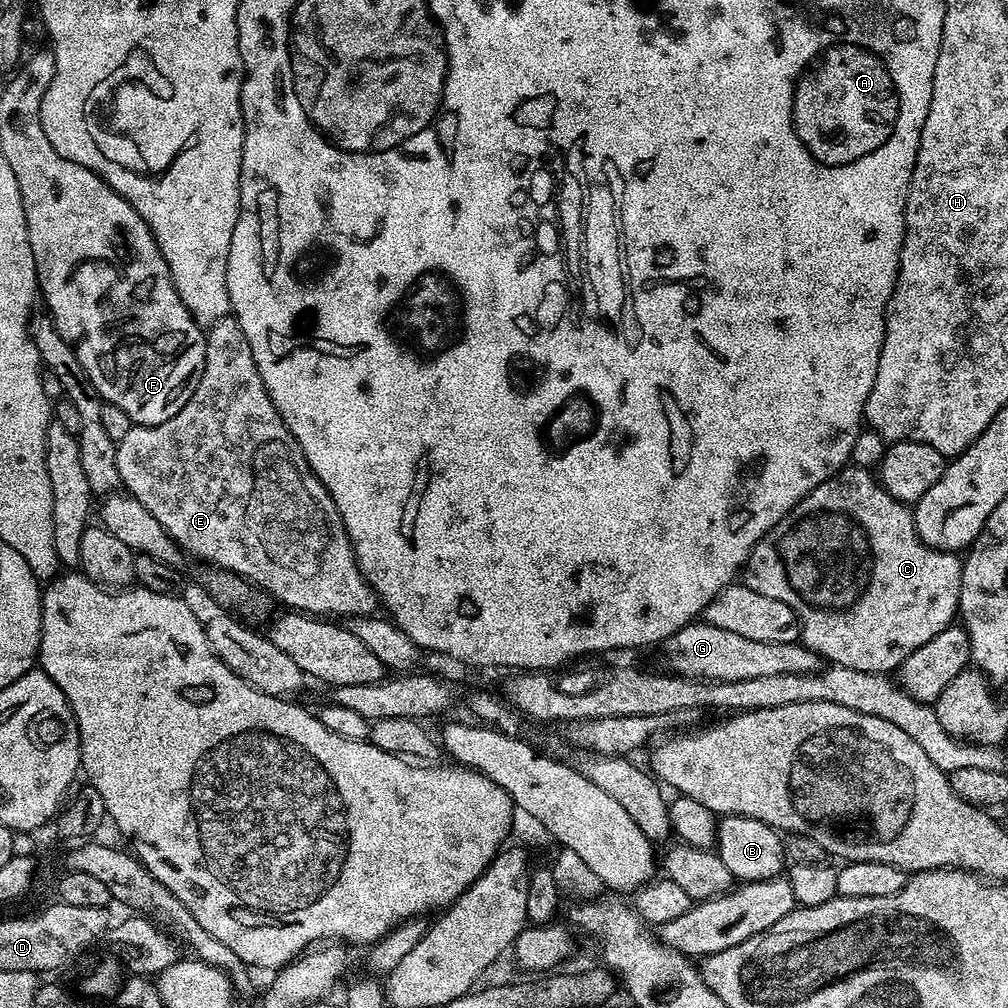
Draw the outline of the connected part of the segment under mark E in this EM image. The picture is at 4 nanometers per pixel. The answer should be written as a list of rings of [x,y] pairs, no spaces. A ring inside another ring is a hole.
[[[229,314],[224,316],[218,322],[214,322],[206,332],[206,358],[204,359],[204,369],[202,370],[202,378],[198,382],[198,386],[194,390],[194,394],[190,398],[190,402],[186,402],[186,406],[182,406],[182,410],[178,410],[178,414],[174,414],[174,418],[166,418],[166,422],[162,422],[158,426],[142,426],[137,424],[130,430],[130,434],[126,434],[126,438],[122,438],[116,446],[118,454],[118,474],[120,475],[120,483],[123,491],[128,495],[138,498],[138,502],[142,502],[142,506],[146,506],[146,510],[150,510],[150,514],[154,514],[154,518],[158,518],[158,522],[162,522],[162,530],[166,530],[166,534],[170,534],[170,538],[174,538],[179,544],[181,551],[187,555],[192,554],[194,557],[204,560],[203,563],[212,565],[213,567],[226,569],[228,572],[236,573],[245,580],[251,581],[256,587],[263,589],[277,603],[284,603],[285,607],[293,611],[301,611],[305,614],[315,616],[329,616],[332,618],[349,618],[351,616],[367,616],[375,613],[378,608],[378,597],[373,592],[372,587],[368,585],[368,580],[361,574],[360,568],[357,566],[356,555],[353,553],[352,543],[349,541],[348,532],[345,524],[342,522],[341,515],[334,506],[334,498],[331,498],[329,491],[326,490],[322,482],[310,470],[310,466],[306,462],[306,458],[302,454],[302,450],[298,446],[298,442],[294,438],[294,434],[290,434],[290,430],[286,426],[286,422],[282,422],[282,418],[278,414],[278,410],[274,406],[274,402],[270,398],[270,394],[266,390],[266,386],[262,382],[262,374],[258,374],[258,366],[254,362],[254,354],[250,354],[250,342],[246,342],[246,334],[242,334],[242,326],[238,326],[235,316]]]

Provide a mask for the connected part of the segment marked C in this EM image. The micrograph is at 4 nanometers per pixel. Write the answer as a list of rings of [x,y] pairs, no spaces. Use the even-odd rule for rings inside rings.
[[[845,466],[842,471],[834,473],[826,482],[814,486],[802,502],[798,502],[784,517],[770,529],[754,545],[748,555],[748,562],[742,576],[750,590],[758,590],[758,594],[766,594],[766,598],[778,598],[778,602],[786,602],[800,619],[800,640],[812,652],[817,652],[821,661],[829,665],[846,666],[850,670],[892,674],[899,669],[902,661],[918,646],[926,646],[934,634],[942,634],[942,630],[953,627],[960,611],[960,583],[962,582],[962,560],[955,552],[943,552],[931,548],[921,542],[912,517],[913,509],[895,498],[884,489],[879,479],[867,468]]]

